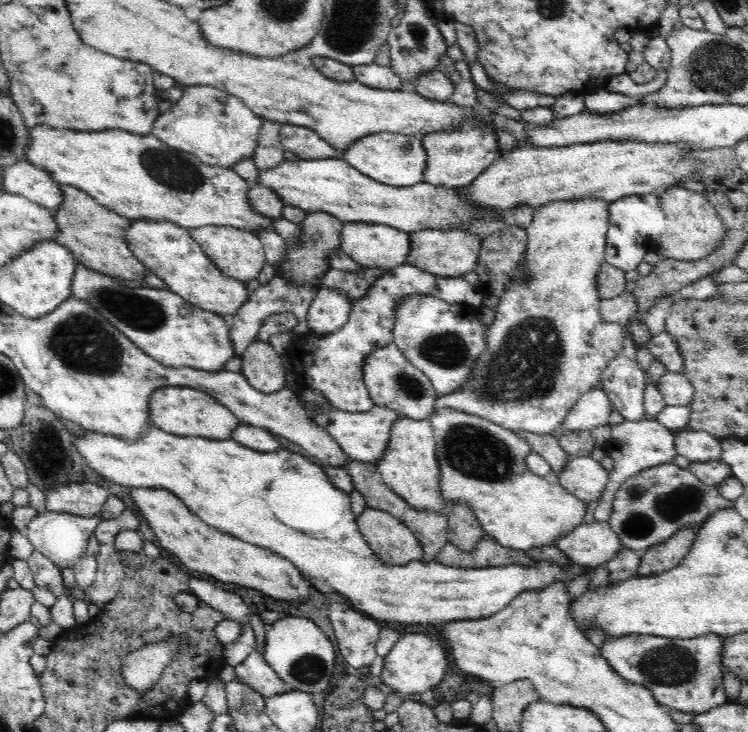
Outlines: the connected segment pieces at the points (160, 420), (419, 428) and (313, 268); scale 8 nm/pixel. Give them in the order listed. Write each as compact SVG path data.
M165 386L153 390L147 398L149 420L158 428L180 436L200 436L213 440L230 439L237 418L215 398L186 386Z
M406 416L398 417L392 423L392 430L390 430L384 454L374 463L382 475L384 484L404 498L410 506L446 514L448 506L445 506L440 496L439 468L435 453L433 424L430 417L422 420Z
M314 212L306 213L304 220L297 225L300 227L300 236L293 243L285 241L285 253L281 261L273 265L276 271L275 276L288 282L288 287L320 288L326 272L331 269L330 256L341 249L340 238L343 223L330 214Z

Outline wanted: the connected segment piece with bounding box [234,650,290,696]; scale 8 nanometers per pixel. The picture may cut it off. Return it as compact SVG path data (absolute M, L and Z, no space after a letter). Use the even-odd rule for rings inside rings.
M254 650L240 665L234 668L235 680L256 690L262 696L284 694L290 690L282 679L268 666L263 655Z

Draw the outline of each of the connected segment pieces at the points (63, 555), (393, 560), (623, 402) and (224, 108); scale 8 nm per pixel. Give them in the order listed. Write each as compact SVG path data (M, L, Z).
M46 511L40 514L28 524L28 538L33 544L33 549L43 554L50 562L53 562L58 568L73 568L73 566L82 560L86 554L90 536L95 532L95 528L101 521L101 516L96 518L82 518L75 514L66 514L62 512Z
M367 506L366 510L358 516L357 525L371 549L384 563L406 566L409 562L424 559L424 545L418 539L418 535L393 514Z
M623 355L608 363L602 376L602 389L611 402L611 408L618 411L624 420L646 421L644 392L647 377L635 360Z
M183 85L182 95L177 100L168 113L160 114L153 122L152 134L159 138L165 145L171 146L194 154L197 158L208 166L220 166L230 168L242 158L254 158L256 152L255 136L258 134L261 119L253 113L238 96L220 89L218 87L208 85Z

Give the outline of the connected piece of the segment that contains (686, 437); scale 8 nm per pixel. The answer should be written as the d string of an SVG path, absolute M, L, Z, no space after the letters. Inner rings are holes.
M679 430L675 434L678 454L692 462L722 462L722 439L706 432Z

